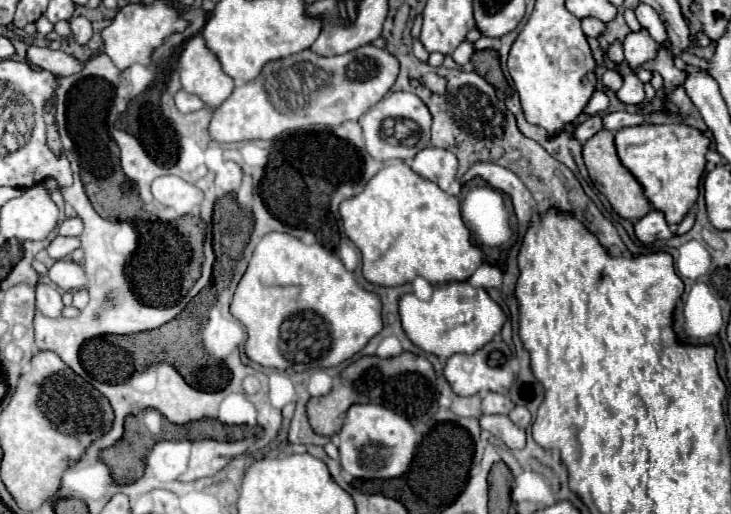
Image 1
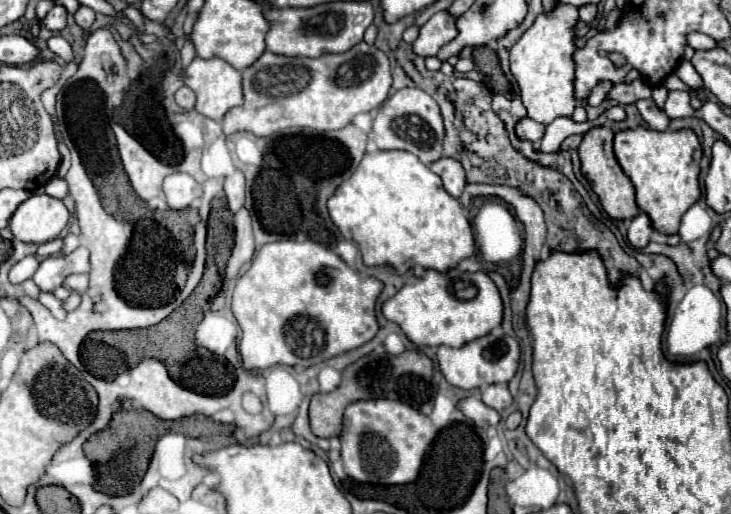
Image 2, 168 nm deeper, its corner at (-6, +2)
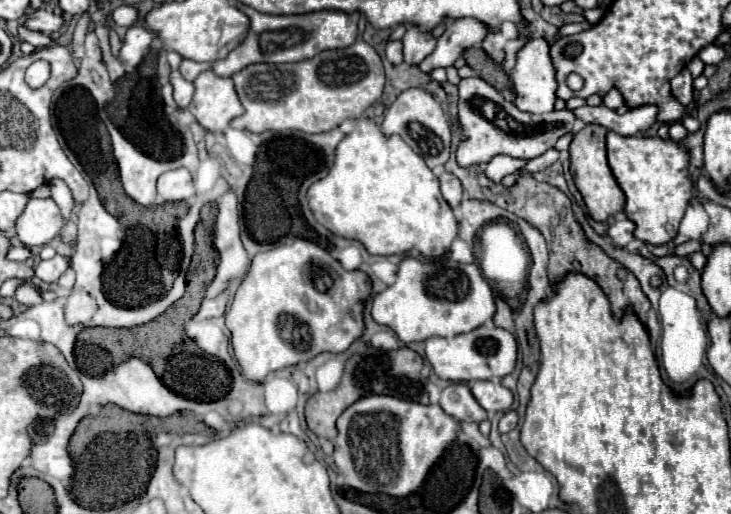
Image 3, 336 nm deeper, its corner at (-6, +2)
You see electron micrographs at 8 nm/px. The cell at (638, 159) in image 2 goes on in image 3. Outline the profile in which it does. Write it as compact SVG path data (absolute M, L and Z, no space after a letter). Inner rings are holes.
M606 134L608 166L626 196L624 214L636 224L634 236L646 244L668 244L678 234L678 224L692 200L688 152L674 140L650 136Z

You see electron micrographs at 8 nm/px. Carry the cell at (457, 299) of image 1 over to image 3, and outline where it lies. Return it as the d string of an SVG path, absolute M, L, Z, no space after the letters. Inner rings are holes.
M404 258L396 280L372 300L372 318L410 344L432 336L458 336L482 326L496 312L494 294L478 264L460 264L450 258Z

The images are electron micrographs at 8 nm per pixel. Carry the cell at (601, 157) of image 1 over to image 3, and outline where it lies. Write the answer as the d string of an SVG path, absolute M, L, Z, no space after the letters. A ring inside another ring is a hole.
M598 124L584 126L570 142L570 172L574 176L574 184L582 194L588 216L596 222L606 222L608 216L620 214L624 210L624 192L616 184L608 160L606 160L606 128Z

